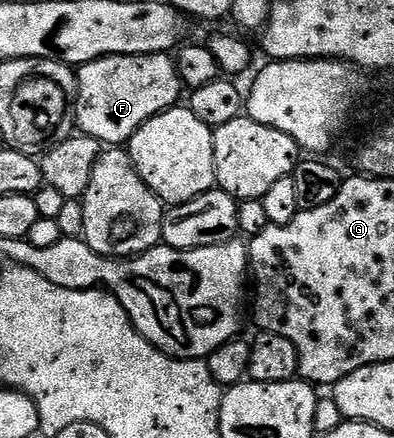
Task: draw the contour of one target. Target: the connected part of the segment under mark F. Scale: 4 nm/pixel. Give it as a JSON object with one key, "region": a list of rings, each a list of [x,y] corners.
{"region":[[[170,53],[114,54],[112,58],[98,58],[78,67],[77,81],[76,127],[111,148],[130,143],[141,124],[162,110],[172,109],[185,94],[179,68]]]}

